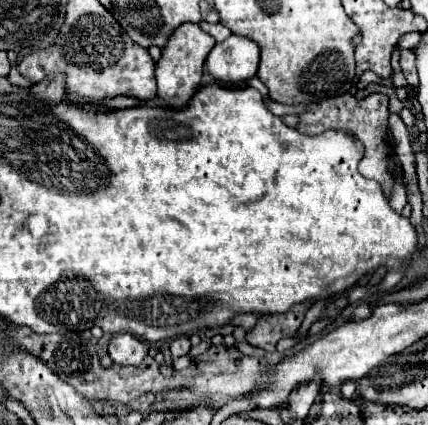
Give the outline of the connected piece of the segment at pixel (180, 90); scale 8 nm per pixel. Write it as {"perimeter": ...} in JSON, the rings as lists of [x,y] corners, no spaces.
{"perimeter":[[[183,24],[183,26],[179,26],[179,30],[175,30],[167,48],[161,50],[163,54],[161,54],[161,60],[157,62],[157,70],[155,70],[157,98],[165,106],[179,110],[189,104],[189,100],[193,98],[193,94],[197,92],[197,88],[201,84],[203,64],[213,46],[215,46],[215,40],[195,24]]]}

